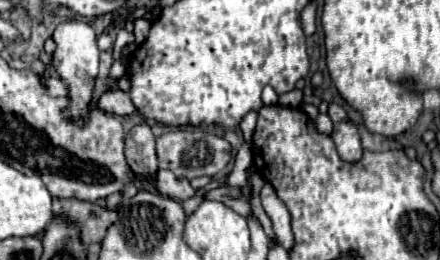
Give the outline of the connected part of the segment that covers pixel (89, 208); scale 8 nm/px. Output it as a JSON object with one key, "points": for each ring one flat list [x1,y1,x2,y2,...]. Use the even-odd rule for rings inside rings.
{"points":[[54,198,52,212,68,214,76,226,80,226,80,240,84,244,102,242,106,230,116,222,116,212,102,208,94,202,80,202,76,198]]}

